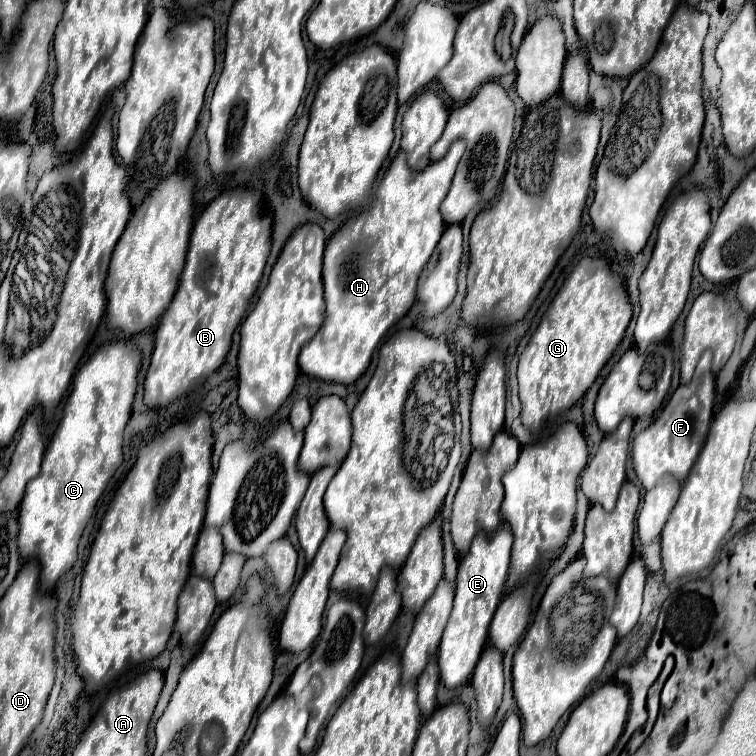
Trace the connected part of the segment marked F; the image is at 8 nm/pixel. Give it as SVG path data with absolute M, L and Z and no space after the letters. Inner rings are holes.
M711 352L703 354L703 358L695 370L695 378L689 384L679 386L673 392L667 406L659 414L659 418L649 428L645 428L643 432L639 432L633 438L631 460L633 460L633 468L637 472L637 478L641 480L645 490L653 488L667 474L675 476L679 482L683 482L687 478L691 466L695 464L695 460L705 444L709 424L713 418L715 376L709 370L709 366L711 366Z

